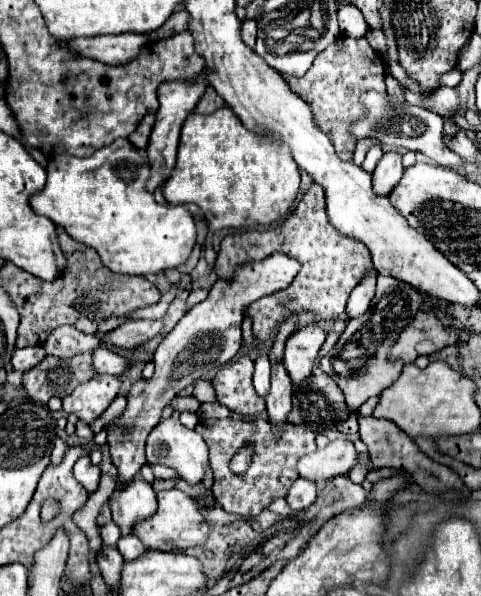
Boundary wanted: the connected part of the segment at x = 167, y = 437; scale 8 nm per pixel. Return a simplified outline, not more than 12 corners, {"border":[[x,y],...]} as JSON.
{"border":[[174,417],[146,443],[152,465],[198,485],[210,467],[202,435]]}

